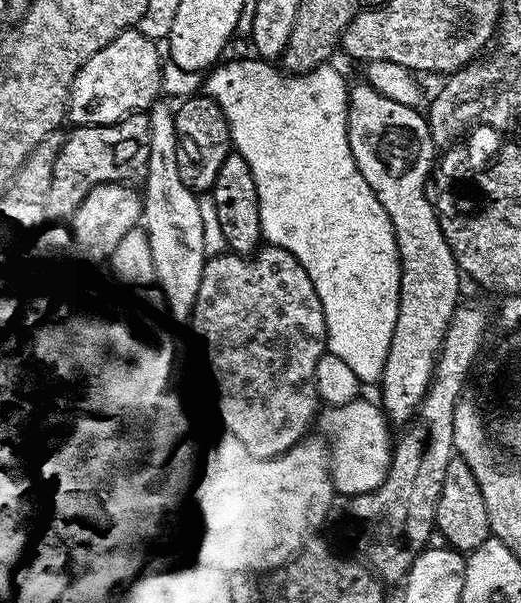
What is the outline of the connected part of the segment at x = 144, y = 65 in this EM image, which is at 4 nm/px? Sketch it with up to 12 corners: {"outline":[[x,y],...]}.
{"outline":[[122,30],[71,85],[75,126],[104,126],[160,101],[152,39]]}

